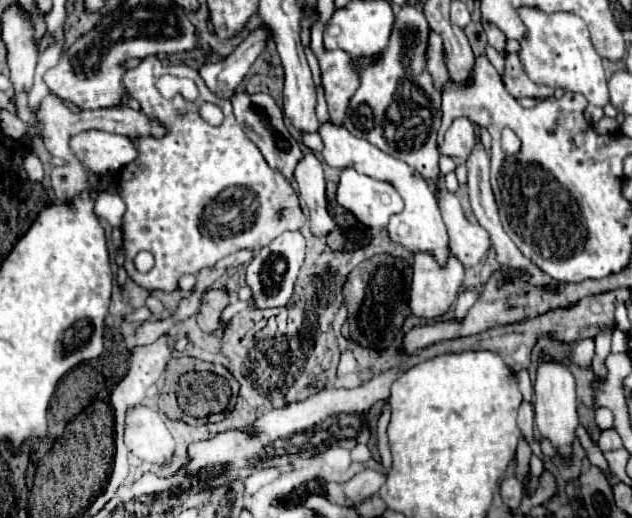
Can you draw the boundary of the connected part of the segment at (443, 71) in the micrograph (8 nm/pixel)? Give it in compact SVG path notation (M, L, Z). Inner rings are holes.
M429 33L429 45L427 45L427 71L431 73L435 81L435 89L443 89L443 85L449 81L449 73L445 67L445 55L443 55L443 41L439 33Z

